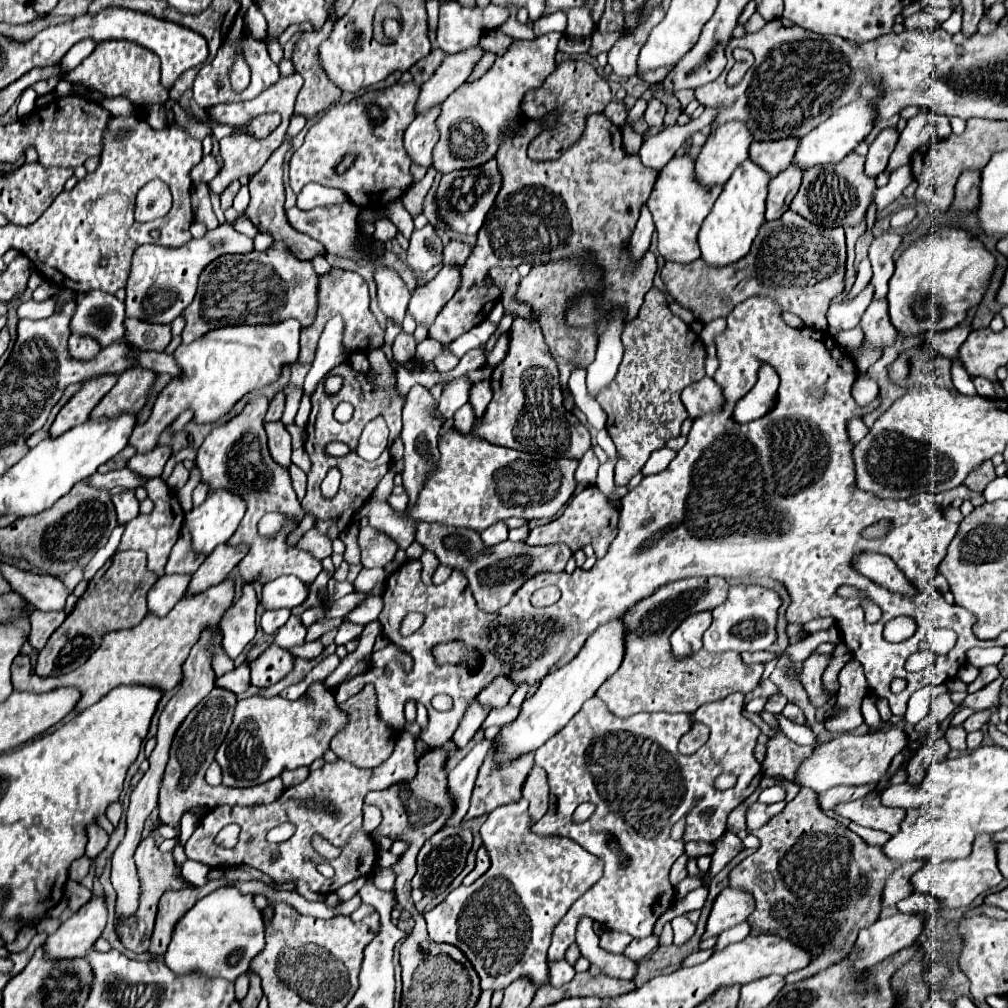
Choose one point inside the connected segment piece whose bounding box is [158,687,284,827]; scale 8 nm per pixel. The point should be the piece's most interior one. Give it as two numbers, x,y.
196,742

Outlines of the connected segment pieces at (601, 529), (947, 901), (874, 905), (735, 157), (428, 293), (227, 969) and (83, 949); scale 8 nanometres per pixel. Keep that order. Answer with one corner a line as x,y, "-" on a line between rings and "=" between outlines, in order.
590,485
590,487
582,489
578,495
574,495
574,499
568,501
566,511
558,519
550,521
546,525
534,527
530,531
530,537
528,537
526,543
532,545
532,547
566,543
572,549
572,553
578,551
578,549
584,549
586,545
592,545
594,553
596,553
596,559
600,559
600,557
604,557
606,549
610,547
610,543
618,535
616,533
618,531
618,517
620,517
620,511
608,503
606,495
596,485
=
990,833
978,835
972,853
966,859
942,861
942,863
928,861
912,877
914,891
934,895
938,903
944,907
968,907
980,893
984,893
990,887
996,887
1002,881
1002,873
998,871
998,863
996,863
996,841
990,841
990,837
992,837
=
800,789
798,797
790,801
782,813
774,815
760,829
748,829
748,833
760,839
760,847
730,871
730,887
742,887
756,899
756,909
748,917
748,923
752,927
750,935
774,933
814,953
814,961
806,969
784,977
786,983
796,983
800,979
812,977
828,965
846,957
854,947
858,931
878,921
882,911
884,883
898,865
890,861
880,847
870,847
848,827
842,827
836,819
826,817
818,807
816,793
810,789
=
728,121
708,135
698,159
696,175
702,185
724,185
734,169
748,159
748,147
754,141
742,121
=
444,265
432,281
428,281
424,287
414,289
408,311
412,313
416,323
434,323
436,315
458,291
458,285
462,281
460,269
460,265
=
222,887
200,899
176,925
168,951
166,965
176,975
200,973
236,981
248,971
252,957
264,949
264,921
254,905
254,895
244,895
234,887
=
94,895
82,909
66,919
44,945
48,959
84,957
106,927
106,895

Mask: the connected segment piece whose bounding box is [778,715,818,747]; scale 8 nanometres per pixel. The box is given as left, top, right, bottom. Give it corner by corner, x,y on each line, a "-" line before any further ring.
778,715
778,721
780,721
780,725
782,725
782,731
784,731
794,743
798,743
798,745
812,745
812,747
818,745
816,739
814,739
814,735
812,735
812,731
810,731
806,725
796,725
796,723
788,721
788,719
782,717
782,715

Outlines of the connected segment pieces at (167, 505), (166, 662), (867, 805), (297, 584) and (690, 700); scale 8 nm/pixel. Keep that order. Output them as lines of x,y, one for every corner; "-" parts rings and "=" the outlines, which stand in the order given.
160,477
151,478
146,483
146,491
148,497
154,503
153,511
147,515
139,514
126,525
126,531
122,535
122,541
120,541
118,549
120,551
142,549
148,555
148,569
154,571
160,577
160,575
164,575
164,565
166,565
168,555
170,555
170,551
172,551
172,547
174,547
174,543
178,539
178,533
180,533
185,514
175,493
172,493
168,485
=
224,579
220,585
210,587
208,591
184,597
166,617
154,617
154,613
148,613
144,621
132,629
106,633
96,653
82,667
60,677
34,675
30,659
18,655
14,659
12,685
16,691
34,691
34,693
44,693
56,687
78,687
82,691
78,709
94,705
100,697
104,697
118,685
154,685
158,689
168,687
174,689
184,679
182,665
201,632
204,629
220,629
220,621
224,613
232,607
232,603
234,603
234,581
=
868,793
862,799
848,801
848,803
838,803
834,811
840,817
850,819
852,823
858,823
862,827
878,829
888,835
896,835
904,817
904,809
898,807
884,807
878,801
878,793
=
284,575
264,585
262,605
266,609
280,609
280,607
294,609
308,599
308,593
310,593
308,585
302,583
298,577
=
690,577
674,581
654,591
648,599
636,603
626,617
626,655
622,667
600,685
598,697
618,717
640,711
684,711
694,713
704,703
724,699
730,693
750,693
764,671
762,663
744,665
734,651
706,653
700,649
688,657
674,657
668,637
692,613
712,611
728,597
728,581
724,577

